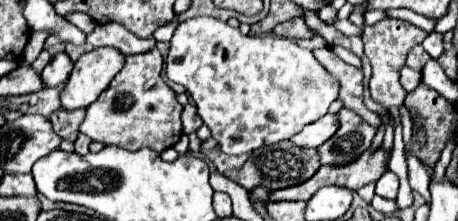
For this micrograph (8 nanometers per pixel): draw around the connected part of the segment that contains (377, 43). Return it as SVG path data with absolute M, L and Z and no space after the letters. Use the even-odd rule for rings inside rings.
M386 18L374 26L364 26L364 34L362 34L364 54L370 58L370 64L372 64L372 78L370 78L368 86L372 99L384 108L404 104L406 90L402 88L402 84L398 80L400 78L398 70L404 66L410 48L416 44L422 44L424 38L426 38L424 30L420 30L408 22L402 22L402 20L394 20L394 18Z

